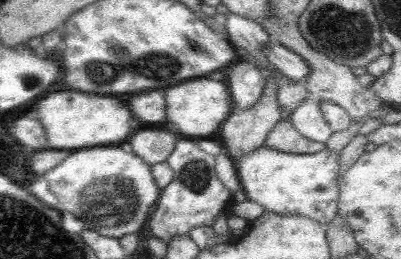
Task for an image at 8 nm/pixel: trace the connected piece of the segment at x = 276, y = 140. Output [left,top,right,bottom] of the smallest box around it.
[263,119,325,154]

